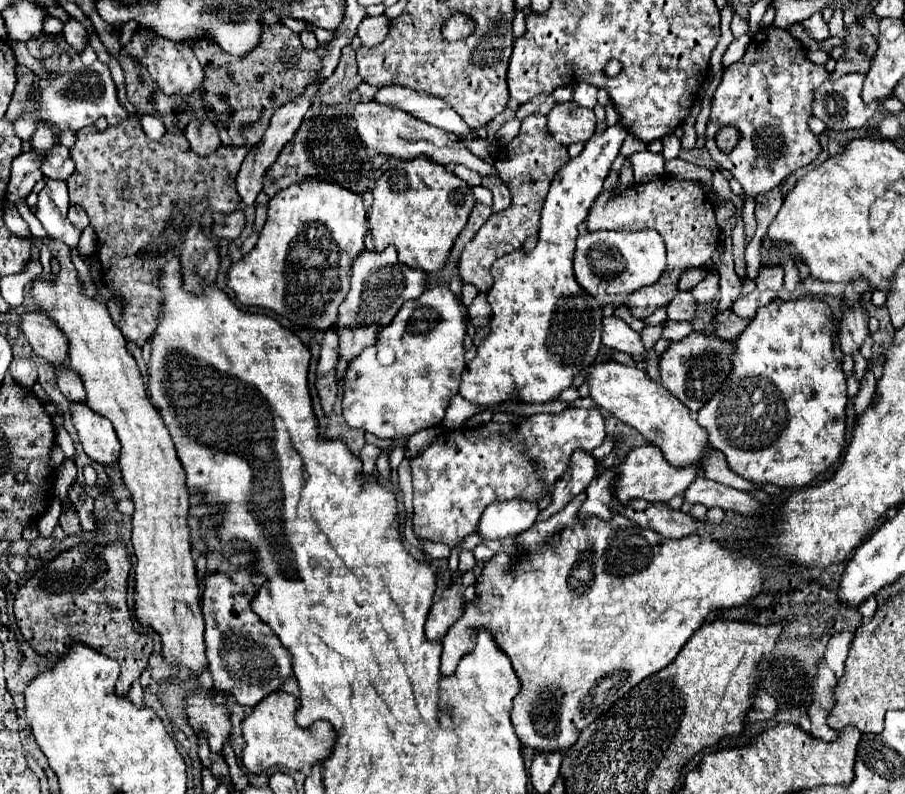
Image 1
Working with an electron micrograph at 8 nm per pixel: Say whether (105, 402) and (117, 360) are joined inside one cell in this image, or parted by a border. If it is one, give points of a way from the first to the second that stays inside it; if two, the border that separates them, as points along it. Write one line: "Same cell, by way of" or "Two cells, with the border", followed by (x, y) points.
Same cell, by way of (117, 382)

